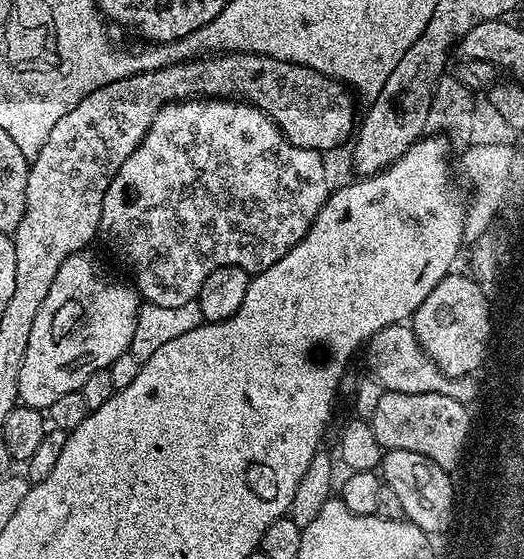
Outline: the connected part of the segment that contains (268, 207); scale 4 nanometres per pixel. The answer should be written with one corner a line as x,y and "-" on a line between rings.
192,97
180,99
178,103
166,103
157,113
157,117
153,117
153,125
149,125
137,149
133,149
133,153
125,157
125,165
117,169
117,177
109,181
109,189
101,205
99,229
102,238
107,238
127,258
127,263
131,266
132,273
135,274
133,286
146,302
166,307
196,302
205,277
209,277
213,269
239,267
248,273
258,273
269,269
269,265
281,261
281,257
285,257
285,253
289,253
293,245
303,240
329,194
327,167
323,164
323,159
324,156
318,151
293,145
284,137
278,125
252,103
244,103
238,99
209,99
206,97

